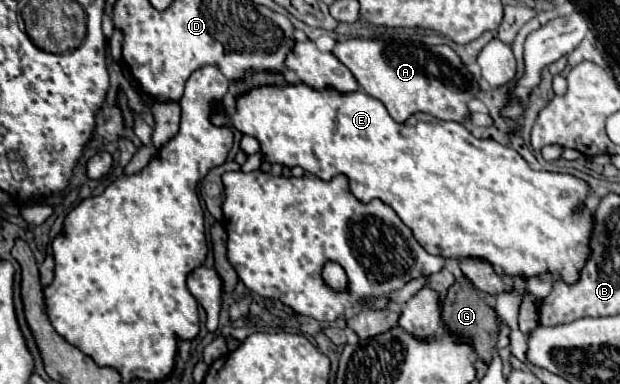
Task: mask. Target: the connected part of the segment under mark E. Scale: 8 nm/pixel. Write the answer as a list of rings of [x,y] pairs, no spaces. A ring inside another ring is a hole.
[[[296,83],[296,85],[286,85],[286,87],[258,87],[258,89],[252,89],[248,95],[240,97],[236,101],[236,113],[230,117],[224,109],[218,113],[218,115],[212,115],[212,123],[214,125],[228,125],[232,123],[240,133],[244,135],[252,135],[256,137],[260,143],[262,143],[262,153],[264,157],[270,161],[270,163],[280,163],[280,165],[286,165],[286,167],[294,167],[294,165],[300,165],[304,171],[324,179],[324,181],[330,181],[334,175],[340,175],[344,173],[348,179],[350,179],[350,191],[354,193],[356,199],[368,203],[370,199],[378,197],[382,199],[386,205],[390,205],[398,217],[412,229],[414,237],[418,239],[418,243],[430,251],[432,255],[440,255],[440,257],[456,257],[456,259],[486,259],[486,263],[490,263],[492,267],[500,267],[504,271],[504,275],[508,277],[522,277],[522,279],[530,279],[530,277],[538,277],[542,273],[552,273],[552,275],[558,275],[558,279],[562,279],[564,283],[576,283],[580,279],[580,271],[582,267],[586,265],[586,259],[590,257],[590,235],[592,235],[592,213],[590,209],[586,207],[586,199],[588,199],[588,193],[590,193],[590,185],[584,181],[584,179],[578,179],[574,175],[568,175],[568,173],[552,173],[552,171],[534,171],[530,169],[530,165],[526,163],[526,159],[510,149],[510,147],[504,147],[496,141],[490,141],[490,139],[476,139],[464,125],[460,123],[454,123],[454,121],[442,121],[442,119],[436,119],[428,113],[416,113],[412,115],[406,123],[396,123],[386,107],[366,95],[364,91],[354,91],[354,93],[346,93],[346,95],[340,95],[332,89],[326,89],[326,91],[314,91],[312,87],[304,85],[304,83]]]

